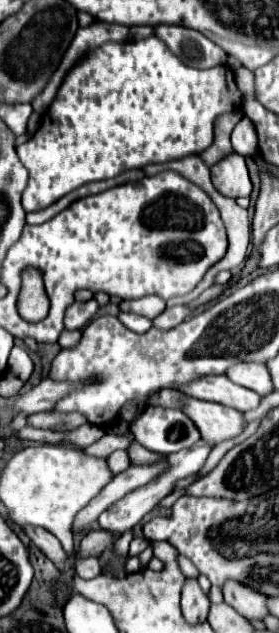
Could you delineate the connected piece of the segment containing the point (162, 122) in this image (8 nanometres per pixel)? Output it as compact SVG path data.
M155 35L141 41L106 43L65 75L55 101L47 109L45 117L41 117L37 133L17 147L17 155L29 171L23 209L27 213L39 211L85 183L111 179L123 171L143 169L143 165L151 163L181 159L189 153L201 153L213 143L215 119L241 109L241 105L243 93L235 85L233 71L229 81L229 67L225 65L211 69L187 67Z

